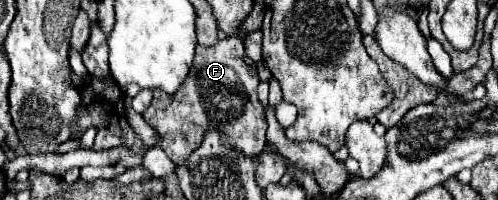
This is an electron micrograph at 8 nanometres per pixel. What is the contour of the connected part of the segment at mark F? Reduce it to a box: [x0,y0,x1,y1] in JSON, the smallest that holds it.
[142,37,268,163]

